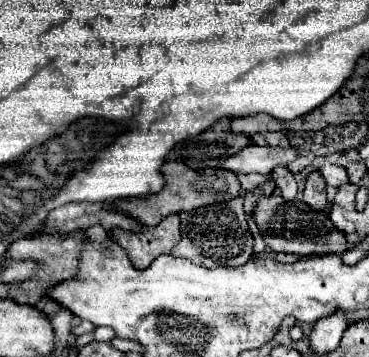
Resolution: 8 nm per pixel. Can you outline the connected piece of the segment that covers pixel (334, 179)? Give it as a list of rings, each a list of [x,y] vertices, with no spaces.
[[[323,163],[319,167],[319,173],[325,177],[325,181],[333,187],[341,187],[341,185],[347,185],[349,183],[349,177],[347,177],[347,171],[345,167],[341,165],[331,165],[331,163]]]

